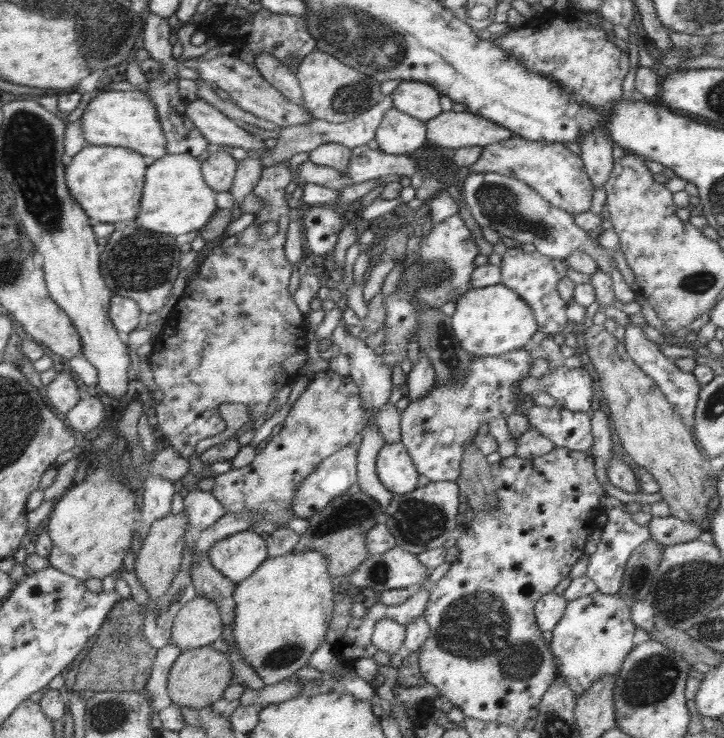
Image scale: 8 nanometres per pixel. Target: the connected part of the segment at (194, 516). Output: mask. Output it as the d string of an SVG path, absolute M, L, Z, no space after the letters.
M202 490L184 493L184 511L188 515L190 526L198 531L213 526L226 514L226 509L220 505L212 492Z

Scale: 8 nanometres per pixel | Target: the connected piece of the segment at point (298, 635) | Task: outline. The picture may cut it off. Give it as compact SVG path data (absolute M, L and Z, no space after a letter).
M306 550L298 554L290 552L282 556L268 557L248 578L235 583L233 592L234 603L236 603L236 615L233 620L234 640L236 640L237 648L239 648L239 652L242 654L242 660L252 666L256 674L264 681L264 684L273 685L284 679L294 680L295 672L304 666L308 666L307 662L312 656L312 653L316 651L318 647L325 646L325 636L328 632L328 625L330 620L332 620L332 615L334 615L334 596L340 591L338 587L332 584L332 578L333 576L330 576L327 571L327 562L322 554L314 550Z

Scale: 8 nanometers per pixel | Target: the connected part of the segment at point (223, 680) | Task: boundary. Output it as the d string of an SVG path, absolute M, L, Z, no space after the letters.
M210 645L184 650L174 661L167 678L167 691L171 702L200 710L212 706L223 698L225 688L234 682L229 655L220 653Z

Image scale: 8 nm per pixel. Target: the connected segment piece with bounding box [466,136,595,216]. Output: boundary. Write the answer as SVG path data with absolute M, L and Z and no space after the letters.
M516 136L490 143L482 147L480 158L466 169L469 172L499 172L504 176L517 178L531 186L552 206L565 210L572 216L590 210L595 190L584 170L582 157L560 142L534 142Z

